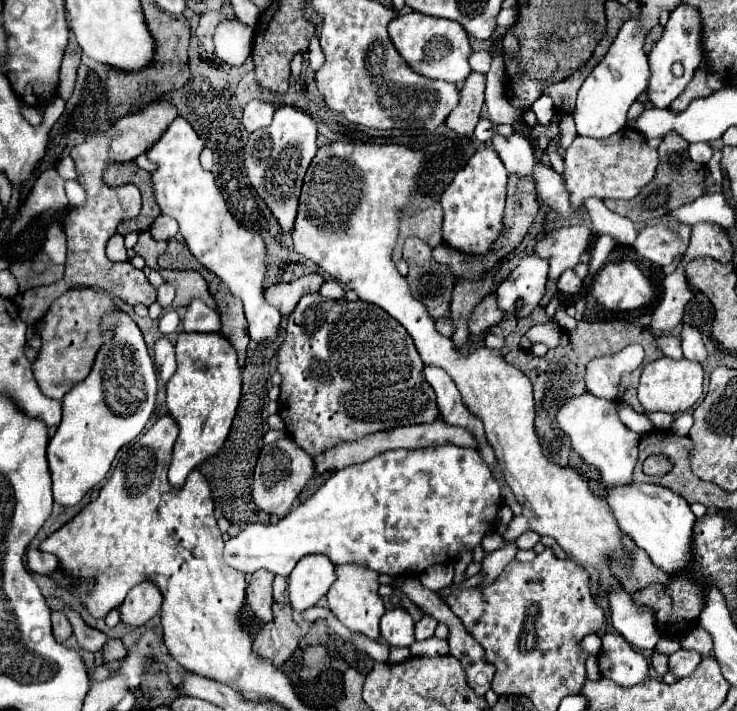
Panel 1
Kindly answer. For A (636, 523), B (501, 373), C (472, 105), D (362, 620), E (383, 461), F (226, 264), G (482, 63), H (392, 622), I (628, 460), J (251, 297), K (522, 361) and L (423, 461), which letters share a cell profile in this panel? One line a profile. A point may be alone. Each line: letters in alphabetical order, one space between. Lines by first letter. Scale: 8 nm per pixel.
A
B
C
D
E L
F J
G
H
I
K

